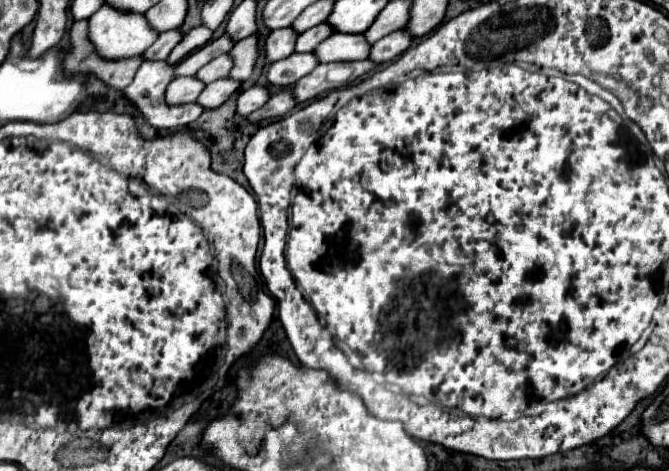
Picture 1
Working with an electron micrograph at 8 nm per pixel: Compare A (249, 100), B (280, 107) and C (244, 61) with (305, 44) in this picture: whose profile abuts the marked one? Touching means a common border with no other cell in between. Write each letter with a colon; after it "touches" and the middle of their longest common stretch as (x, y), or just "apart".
A: apart
B: apart
C: apart

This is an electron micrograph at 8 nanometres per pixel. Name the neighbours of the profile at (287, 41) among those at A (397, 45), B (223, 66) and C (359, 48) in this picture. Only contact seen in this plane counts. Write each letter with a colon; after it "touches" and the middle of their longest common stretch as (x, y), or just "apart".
A: apart
B: apart
C: apart

